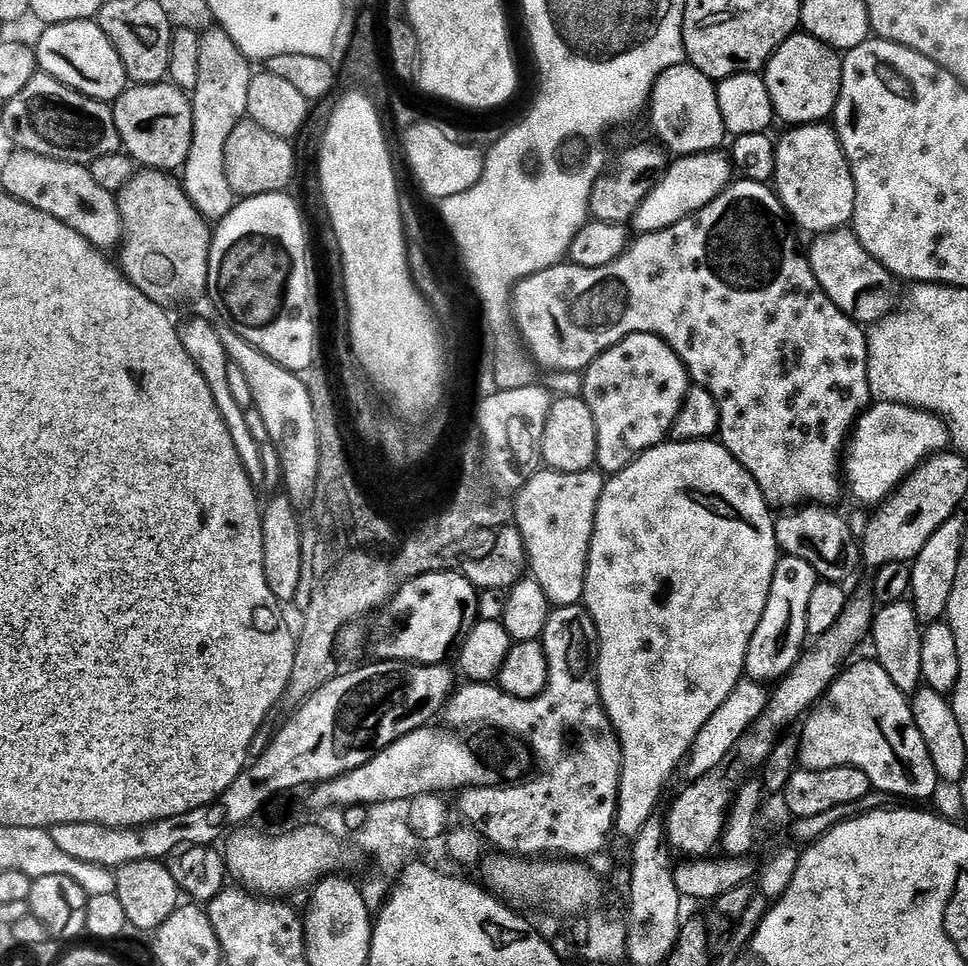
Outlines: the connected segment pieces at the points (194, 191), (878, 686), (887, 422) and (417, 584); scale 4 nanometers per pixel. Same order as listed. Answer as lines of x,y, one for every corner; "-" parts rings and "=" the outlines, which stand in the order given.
212,26
208,33
205,31
201,35
198,86
190,98
192,101
192,145
182,169
182,187
192,205
209,222
224,220
238,203
236,191
232,189
230,178
226,176
226,142
230,142
230,134
234,134
234,128
247,117
250,82
253,75
254,68
248,57
238,50
230,34
226,34
223,28
=
874,658
858,660
845,667
819,703
807,713
803,721
804,733
800,732
798,736
799,763
810,772
831,768
857,768
862,770
862,774
866,774
866,778
870,778
877,793
901,796
904,799
901,801
904,802
930,799
935,794
936,787
941,787
942,781
934,770
930,750
926,750
926,742
914,722
909,697
898,690
894,682
890,682
890,674
886,674
886,670
882,670
882,666
=
876,402
855,421
842,456
842,480
852,491
852,496
860,504
879,506
900,487
905,479
920,464
945,451
950,444
948,425
935,412
924,412
921,408
912,408
909,404
885,404
=
442,571
422,574
406,582
398,590
395,597
388,601
383,609
384,617
380,620
380,629
376,632
376,641
372,644
373,661
388,662
396,666
425,666
427,664
443,664
449,658
448,651
454,645
466,642
470,630
478,619
478,590
459,571

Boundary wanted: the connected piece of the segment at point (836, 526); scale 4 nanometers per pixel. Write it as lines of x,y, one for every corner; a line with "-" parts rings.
800,506
788,510
785,516
777,515
776,541
781,553
814,566
817,577
824,582
844,582
858,564
858,540
852,537
852,528
828,506

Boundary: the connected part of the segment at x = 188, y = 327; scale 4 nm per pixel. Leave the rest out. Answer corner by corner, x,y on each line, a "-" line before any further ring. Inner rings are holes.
197,316
197,318
188,321
185,325
181,325
180,337
186,349
186,354
190,355
194,364
198,366
198,370
202,371
202,376
206,379
206,384
210,387
211,394
214,395
219,413
222,414
223,421
226,422
226,428
230,433
230,438
234,441
234,447
238,451
238,456
242,458
248,477
257,488
263,487
263,483
266,480
266,468
264,466
262,452
250,428
247,411
238,406
238,403
232,397
227,379
227,366
230,361
225,352
225,347
222,346
222,342
218,339
215,325
203,316

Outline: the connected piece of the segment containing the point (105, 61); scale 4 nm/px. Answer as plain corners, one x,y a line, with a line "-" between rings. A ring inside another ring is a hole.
95,19
50,24
43,30
45,32
41,34
40,41
35,41
34,47
39,67
47,75
90,98
105,102
114,102
128,91
130,81
126,66

